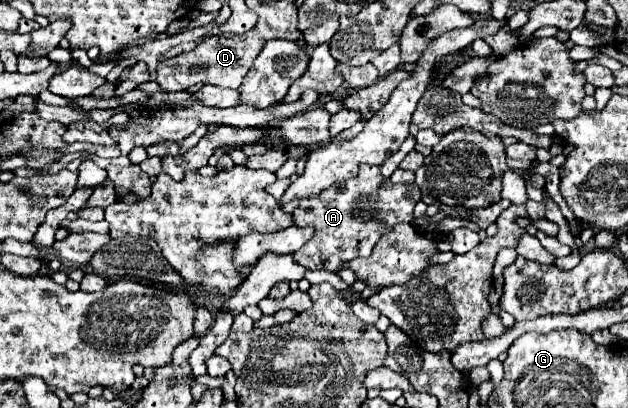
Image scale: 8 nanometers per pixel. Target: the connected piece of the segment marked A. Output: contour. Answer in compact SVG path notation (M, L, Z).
M361 165L359 175L341 181L317 197L303 199L293 213L293 225L313 227L315 235L293 253L293 261L305 269L341 271L345 263L367 257L377 241L389 233L397 223L413 221L413 207L421 199L421 193L413 185L395 185L385 179L375 165Z

